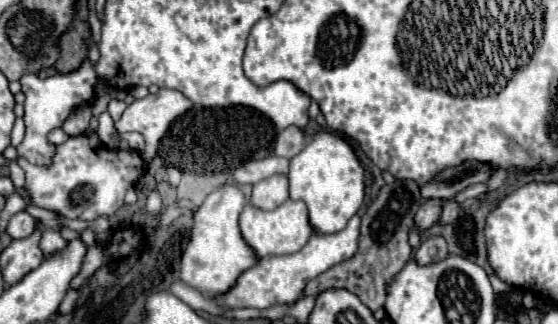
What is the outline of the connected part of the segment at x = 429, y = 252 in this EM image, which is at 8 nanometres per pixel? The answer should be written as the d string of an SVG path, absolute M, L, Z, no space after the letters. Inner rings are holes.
M430 238L430 240L422 242L422 246L416 250L414 260L420 266L428 266L428 264L442 262L446 256L448 256L446 240L444 238Z

